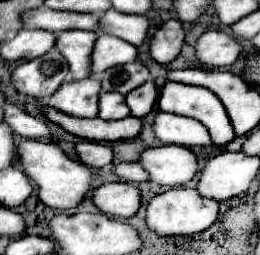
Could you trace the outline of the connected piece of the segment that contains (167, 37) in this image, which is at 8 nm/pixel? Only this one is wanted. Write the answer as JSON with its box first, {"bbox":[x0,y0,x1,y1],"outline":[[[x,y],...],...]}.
{"bbox":[150,19,186,65],"outline":[[[170,19],[152,37],[150,55],[154,57],[154,61],[168,65],[170,61],[174,61],[180,55],[180,51],[184,47],[184,39],[186,39],[186,31],[184,31],[182,23],[178,19]]]}

